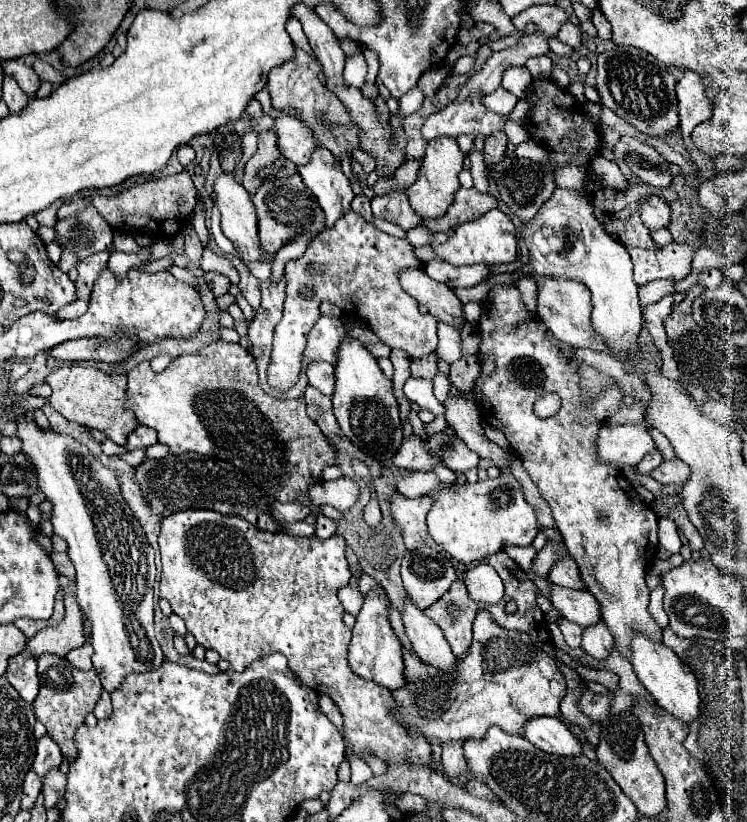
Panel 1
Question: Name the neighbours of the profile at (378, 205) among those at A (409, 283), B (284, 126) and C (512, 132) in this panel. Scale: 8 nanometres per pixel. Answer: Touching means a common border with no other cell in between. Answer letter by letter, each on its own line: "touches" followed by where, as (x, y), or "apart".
A: apart
B: apart
C: apart

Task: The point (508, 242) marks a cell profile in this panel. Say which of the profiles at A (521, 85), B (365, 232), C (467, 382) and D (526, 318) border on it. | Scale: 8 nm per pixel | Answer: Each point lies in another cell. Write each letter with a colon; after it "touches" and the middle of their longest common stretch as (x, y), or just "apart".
A: apart
B: touches (410, 243)
C: apart
D: apart

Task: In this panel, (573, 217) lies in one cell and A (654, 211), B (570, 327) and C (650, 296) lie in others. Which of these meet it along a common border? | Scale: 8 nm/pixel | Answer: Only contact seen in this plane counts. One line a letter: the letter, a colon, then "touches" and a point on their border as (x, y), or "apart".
A: apart
B: touches (588, 290)
C: touches (638, 298)

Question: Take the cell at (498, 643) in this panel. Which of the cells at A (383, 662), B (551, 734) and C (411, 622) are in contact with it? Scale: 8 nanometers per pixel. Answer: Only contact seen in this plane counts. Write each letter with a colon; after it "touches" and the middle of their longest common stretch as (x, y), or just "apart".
A: touches (404, 672)
B: touches (539, 716)
C: touches (434, 666)

